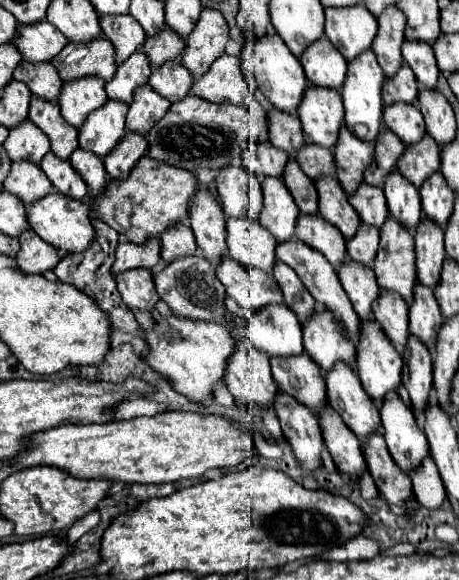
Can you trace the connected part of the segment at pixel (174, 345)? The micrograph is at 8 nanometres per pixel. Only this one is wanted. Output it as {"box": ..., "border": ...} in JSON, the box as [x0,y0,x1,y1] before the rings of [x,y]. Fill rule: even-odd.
{"box":[142,315,236,403],"border":[[[172,315],[164,319],[162,325],[156,323],[152,335],[146,335],[146,345],[148,353],[142,355],[142,361],[164,377],[168,377],[174,389],[186,395],[190,401],[202,403],[212,399],[214,385],[224,377],[226,361],[234,353],[236,341],[232,341],[232,335],[224,325],[212,321],[192,321]]]}

